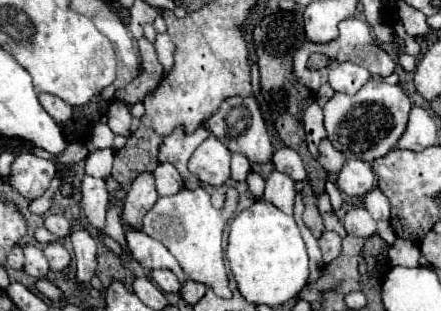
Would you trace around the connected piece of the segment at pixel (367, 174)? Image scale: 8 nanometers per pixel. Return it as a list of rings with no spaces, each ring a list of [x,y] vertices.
[[[348,159],[342,167],[342,171],[338,173],[336,185],[342,193],[346,193],[350,197],[360,197],[374,189],[376,175],[374,175],[370,163],[360,161],[360,159]]]

